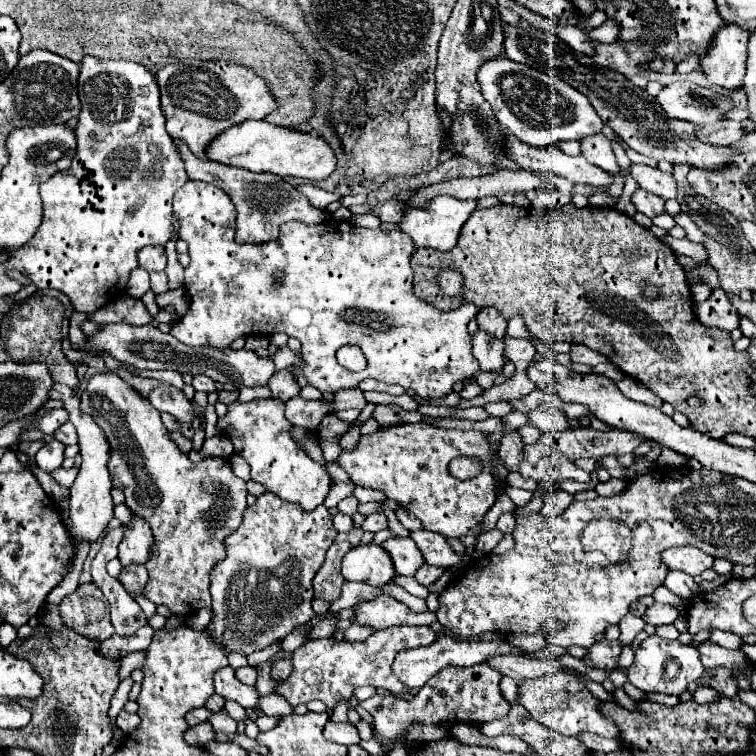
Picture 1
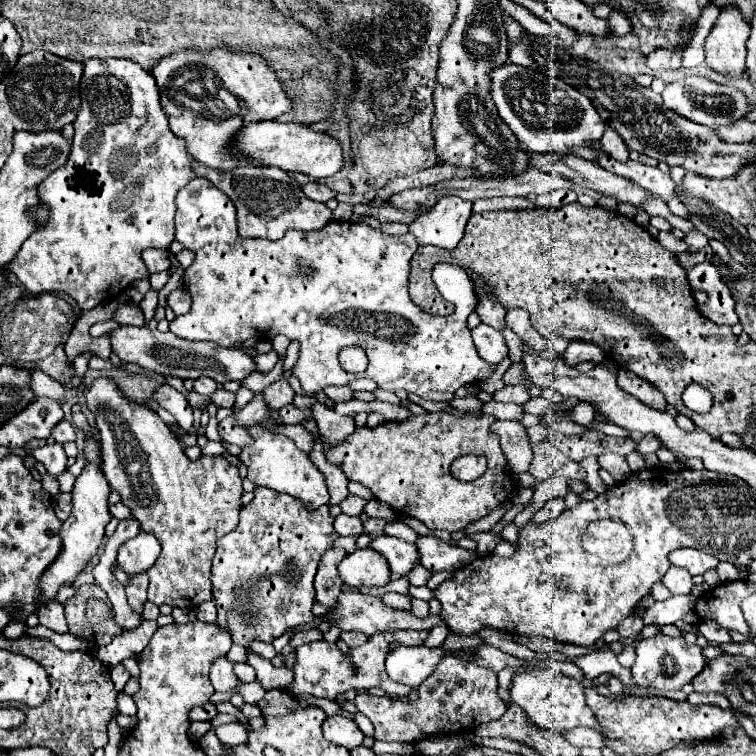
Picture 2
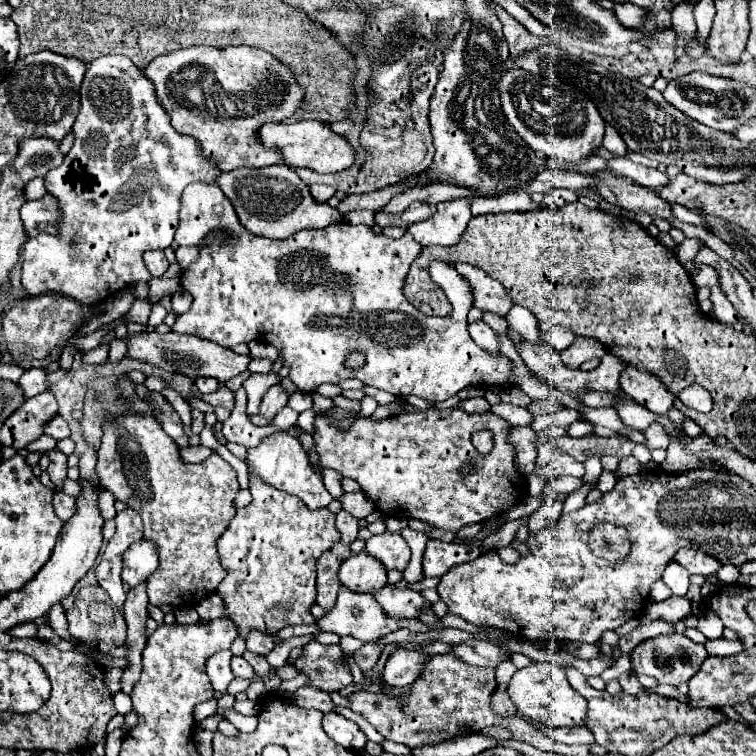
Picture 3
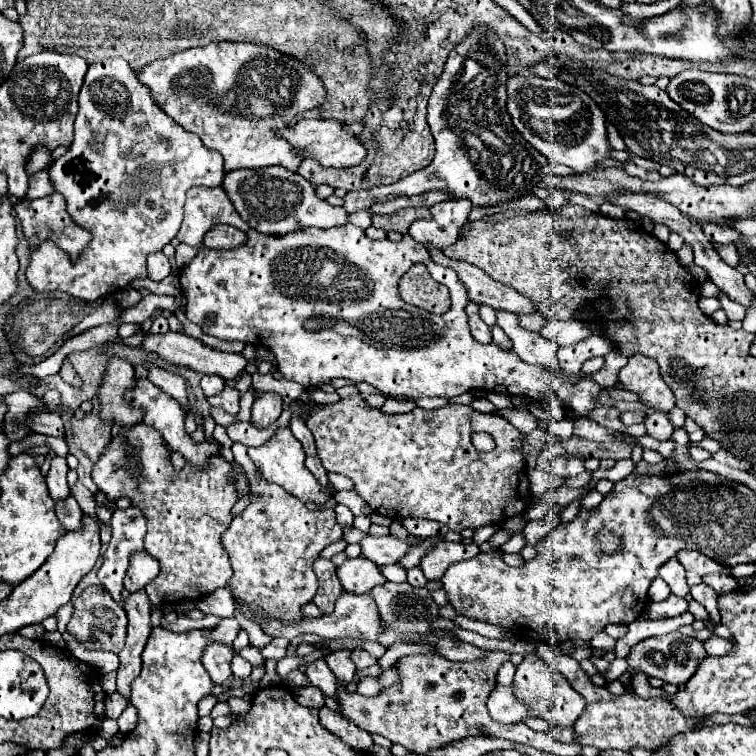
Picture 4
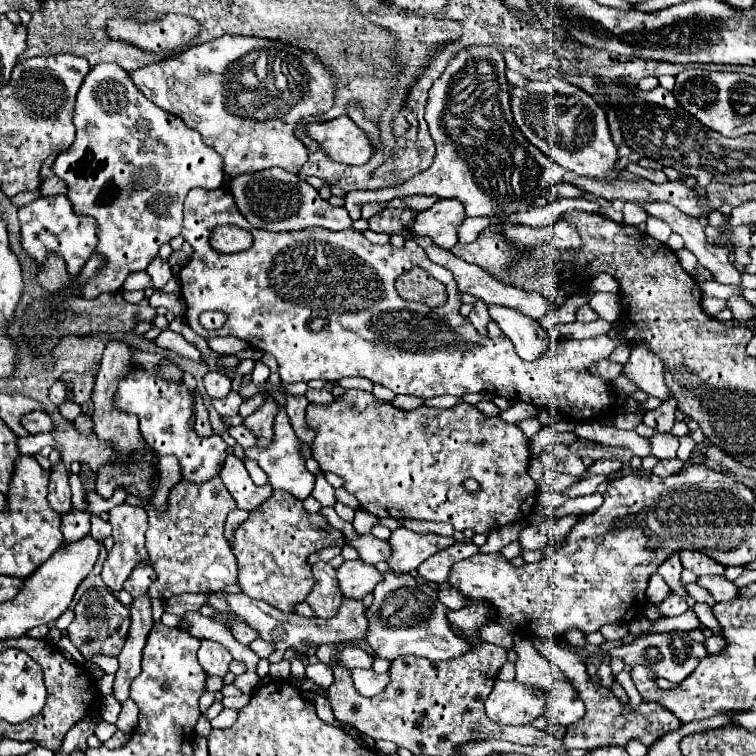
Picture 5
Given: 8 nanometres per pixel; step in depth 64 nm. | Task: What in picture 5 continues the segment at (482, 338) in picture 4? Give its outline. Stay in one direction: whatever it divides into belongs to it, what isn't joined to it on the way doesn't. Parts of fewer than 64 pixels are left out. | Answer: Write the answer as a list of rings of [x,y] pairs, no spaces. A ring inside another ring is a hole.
[[[476,300],[476,302],[474,302],[474,308],[472,308],[470,316],[468,316],[468,320],[478,328],[478,332],[486,334],[486,324],[490,322],[488,306],[484,306],[484,304],[482,304],[482,300]]]

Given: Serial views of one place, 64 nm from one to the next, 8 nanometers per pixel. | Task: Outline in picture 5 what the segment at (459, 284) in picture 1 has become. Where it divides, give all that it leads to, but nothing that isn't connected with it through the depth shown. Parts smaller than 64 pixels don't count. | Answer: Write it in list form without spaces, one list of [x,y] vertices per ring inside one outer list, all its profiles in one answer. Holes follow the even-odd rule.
[[[194,188],[192,192],[188,192],[186,196],[186,202],[184,202],[184,228],[182,228],[182,236],[184,240],[188,240],[194,248],[194,254],[192,258],[188,260],[186,266],[182,266],[178,278],[180,278],[180,286],[182,286],[182,298],[188,306],[186,310],[186,322],[188,326],[202,338],[214,338],[214,336],[234,336],[234,338],[240,338],[244,342],[248,342],[252,348],[256,350],[262,350],[264,354],[270,354],[276,358],[278,366],[280,366],[280,378],[284,384],[296,384],[296,382],[308,382],[308,380],[324,380],[324,382],[334,382],[334,380],[340,380],[344,376],[362,376],[362,378],[368,378],[372,382],[380,382],[388,388],[392,388],[396,394],[412,394],[412,396],[418,396],[418,398],[434,398],[434,396],[442,396],[442,394],[452,394],[452,396],[464,396],[464,394],[478,394],[478,392],[488,392],[488,394],[494,394],[494,396],[502,396],[510,402],[528,402],[536,408],[554,408],[554,412],[560,416],[560,418],[566,418],[566,420],[574,420],[574,422],[580,422],[580,420],[594,420],[596,414],[600,418],[604,416],[610,416],[612,414],[612,406],[616,404],[616,392],[614,392],[614,386],[610,380],[606,380],[604,376],[598,376],[598,374],[592,374],[590,372],[590,366],[598,360],[606,360],[610,358],[612,350],[616,348],[616,344],[608,338],[608,336],[592,336],[592,338],[586,338],[586,340],[550,340],[550,348],[534,362],[526,362],[522,360],[516,350],[514,350],[514,344],[508,336],[500,336],[500,338],[490,338],[490,336],[482,336],[472,324],[468,318],[464,318],[458,308],[460,308],[460,302],[458,302],[458,288],[456,288],[456,280],[452,278],[452,272],[448,272],[446,268],[442,266],[436,266],[434,262],[428,260],[426,252],[418,248],[416,242],[408,240],[406,246],[400,250],[400,248],[394,248],[392,244],[386,244],[386,246],[376,246],[376,244],[370,244],[362,232],[358,232],[356,228],[348,228],[344,232],[332,232],[332,230],[324,230],[324,228],[306,228],[306,230],[296,230],[296,232],[264,232],[260,228],[254,228],[252,224],[248,224],[248,220],[240,214],[240,210],[236,208],[234,200],[232,200],[232,194],[228,194],[226,188],[218,188],[218,190],[204,190],[204,188]],[[220,224],[236,224],[244,230],[248,230],[252,236],[254,236],[254,244],[250,250],[244,250],[244,252],[238,252],[238,254],[222,254],[222,252],[216,252],[212,246],[210,246],[210,234],[216,226]],[[412,268],[424,268],[426,272],[432,272],[432,276],[436,280],[440,280],[444,286],[446,286],[446,292],[448,292],[448,300],[444,306],[440,308],[430,308],[422,302],[408,302],[404,298],[400,298],[400,294],[396,292],[396,278]],[[206,310],[220,310],[220,312],[226,312],[228,314],[228,320],[222,328],[218,330],[208,330],[200,324],[200,314],[206,312]]]

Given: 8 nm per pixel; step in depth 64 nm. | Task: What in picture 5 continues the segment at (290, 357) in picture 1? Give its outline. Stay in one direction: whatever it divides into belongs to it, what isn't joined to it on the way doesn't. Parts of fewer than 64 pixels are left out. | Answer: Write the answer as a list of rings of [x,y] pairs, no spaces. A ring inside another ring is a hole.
[[[284,428],[280,438],[264,450],[246,450],[246,456],[256,460],[258,466],[268,474],[268,482],[276,490],[286,490],[300,500],[306,500],[314,488],[314,474],[306,470],[304,458],[300,456],[300,442],[296,440],[294,428]]]

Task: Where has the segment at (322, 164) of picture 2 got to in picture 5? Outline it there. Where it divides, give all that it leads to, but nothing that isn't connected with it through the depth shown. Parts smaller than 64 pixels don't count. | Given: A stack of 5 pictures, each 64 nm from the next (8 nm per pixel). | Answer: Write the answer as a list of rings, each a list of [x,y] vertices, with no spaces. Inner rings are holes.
[[[340,116],[330,122],[310,124],[306,130],[314,140],[320,142],[330,158],[344,164],[366,164],[372,158],[374,146],[366,132],[350,118]]]

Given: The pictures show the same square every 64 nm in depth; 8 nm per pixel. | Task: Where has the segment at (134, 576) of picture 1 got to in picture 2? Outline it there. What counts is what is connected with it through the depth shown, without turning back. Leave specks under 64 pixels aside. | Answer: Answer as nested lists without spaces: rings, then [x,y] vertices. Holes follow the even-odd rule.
[[[136,576],[136,580],[130,580],[126,586],[126,596],[130,608],[142,616],[144,602],[146,602],[146,588],[148,588],[148,576]]]

